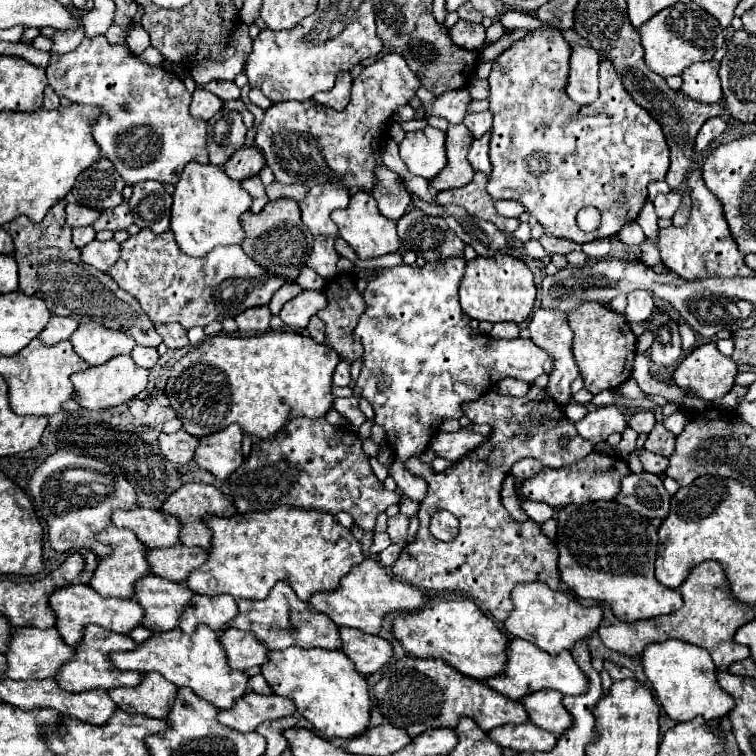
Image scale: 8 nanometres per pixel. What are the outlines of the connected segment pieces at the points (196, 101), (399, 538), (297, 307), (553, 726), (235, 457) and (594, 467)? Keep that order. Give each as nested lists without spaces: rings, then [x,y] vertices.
[[[196,88],[192,94],[192,104],[190,104],[190,112],[194,116],[200,116],[204,120],[212,118],[218,110],[220,110],[220,98],[208,90],[200,90]]]
[[[398,514],[398,516],[394,516],[394,518],[388,518],[388,534],[390,534],[390,540],[394,542],[394,544],[400,544],[400,546],[404,546],[406,544],[406,532],[408,532],[408,516],[404,516],[404,514]]]
[[[304,290],[296,298],[288,300],[280,312],[280,318],[284,324],[294,326],[294,328],[306,328],[310,318],[318,314],[322,308],[328,306],[326,294],[324,292],[314,292],[314,290]]]
[[[540,690],[524,696],[522,704],[528,712],[528,720],[534,726],[552,732],[554,736],[560,736],[572,724],[572,716],[568,710],[564,710],[560,698],[562,694],[556,694],[556,690]]]
[[[236,424],[210,434],[208,438],[200,440],[200,446],[194,454],[194,462],[202,468],[212,472],[216,478],[228,478],[242,462],[242,430]]]
[[[590,452],[580,462],[560,468],[560,470],[540,470],[534,478],[528,478],[520,484],[520,494],[534,502],[546,502],[552,508],[564,508],[568,504],[584,504],[596,500],[614,500],[620,490],[620,478],[628,476],[628,464],[618,456],[602,456],[598,452]]]

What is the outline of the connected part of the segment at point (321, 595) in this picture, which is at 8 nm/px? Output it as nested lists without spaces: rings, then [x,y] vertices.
[[[366,558],[362,564],[354,566],[342,580],[340,586],[332,592],[318,592],[312,594],[310,604],[328,614],[338,626],[348,626],[348,628],[356,628],[362,630],[366,634],[378,634],[380,624],[384,620],[386,614],[394,612],[394,610],[418,610],[424,604],[424,594],[416,588],[410,586],[406,582],[400,582],[396,578],[392,578],[382,566],[380,562]]]

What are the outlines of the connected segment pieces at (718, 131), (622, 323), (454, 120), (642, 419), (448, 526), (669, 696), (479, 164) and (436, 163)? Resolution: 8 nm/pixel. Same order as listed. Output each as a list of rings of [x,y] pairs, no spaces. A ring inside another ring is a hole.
[[[710,118],[708,122],[704,122],[704,126],[700,128],[698,136],[696,136],[696,144],[694,150],[702,152],[714,138],[722,136],[726,132],[726,122],[722,118]]]
[[[582,302],[568,312],[568,324],[574,332],[574,358],[588,392],[598,394],[602,390],[614,390],[630,378],[636,356],[636,336],[622,314],[616,314],[598,302]]]
[[[466,87],[448,91],[426,106],[426,116],[440,116],[446,118],[450,124],[460,124],[466,116],[466,108],[470,102],[472,98]]]
[[[638,410],[638,412],[634,412],[634,414],[628,418],[628,426],[630,426],[632,430],[636,430],[638,434],[648,434],[648,432],[652,432],[654,424],[656,424],[656,418],[654,418],[654,414],[652,414],[650,410]]]
[[[441,510],[434,513],[429,529],[436,539],[449,542],[458,535],[459,521],[452,513]]]
[[[660,642],[648,646],[642,654],[642,664],[648,680],[652,682],[658,700],[662,702],[666,714],[674,722],[688,722],[696,716],[702,716],[712,728],[720,724],[724,716],[734,708],[734,700],[724,692],[716,680],[716,666],[708,658],[706,650],[700,646],[688,646],[682,642]]]
[[[486,134],[484,138],[478,138],[472,142],[470,150],[468,150],[468,162],[470,166],[474,168],[474,172],[484,172],[486,176],[490,174],[492,166],[490,166],[490,160],[488,160],[488,138],[490,134]]]
[[[432,126],[416,132],[406,132],[404,140],[400,142],[400,158],[412,174],[430,180],[446,166],[444,140],[444,132]]]

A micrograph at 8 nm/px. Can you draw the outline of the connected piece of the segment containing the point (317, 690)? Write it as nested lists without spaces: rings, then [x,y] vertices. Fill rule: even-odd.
[[[300,648],[268,652],[268,662],[262,668],[262,676],[270,684],[272,692],[290,698],[296,712],[304,716],[326,738],[354,738],[362,734],[370,722],[370,694],[362,674],[356,674],[352,662],[340,650]]]

